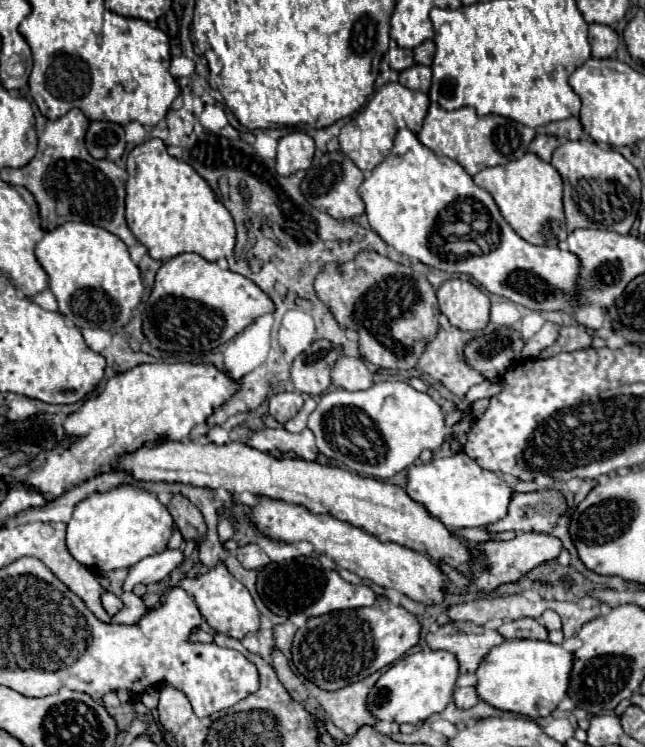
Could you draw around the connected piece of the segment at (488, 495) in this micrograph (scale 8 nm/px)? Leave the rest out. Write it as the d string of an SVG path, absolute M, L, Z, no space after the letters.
M456 452L450 458L436 458L428 464L418 464L408 470L408 496L420 502L432 516L440 518L448 528L488 526L508 514L508 504L514 490L504 482L502 474L480 468L466 452Z

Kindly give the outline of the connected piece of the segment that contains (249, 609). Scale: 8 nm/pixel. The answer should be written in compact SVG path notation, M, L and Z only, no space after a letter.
M218 562L218 566L214 566L212 570L208 570L206 574L200 574L196 578L182 578L178 582L178 586L184 588L194 598L202 618L214 632L228 634L228 636L240 640L248 632L256 632L260 628L260 612L258 612L250 592L228 572L224 562Z

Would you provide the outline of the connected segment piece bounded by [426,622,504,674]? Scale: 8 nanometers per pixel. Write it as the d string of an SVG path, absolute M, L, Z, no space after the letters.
M450 622L434 632L428 632L426 642L432 650L448 650L460 662L460 674L476 672L484 656L504 642L496 630L476 626L474 622Z

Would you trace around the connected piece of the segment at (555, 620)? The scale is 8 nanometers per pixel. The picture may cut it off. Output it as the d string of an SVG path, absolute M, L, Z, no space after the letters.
M552 610L544 612L544 614L540 616L540 622L546 626L546 630L548 630L548 632L550 632L550 630L558 630L558 628L560 628L560 616L558 616L556 612L552 612Z

